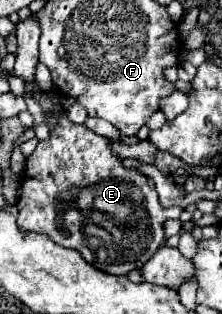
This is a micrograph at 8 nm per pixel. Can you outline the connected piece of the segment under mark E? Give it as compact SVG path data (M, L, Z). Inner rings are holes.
M63 110L51 138L27 156L23 180L17 202L19 228L47 234L53 242L77 250L91 266L117 276L147 264L163 240L163 222L181 214L181 208L163 208L143 174L123 168L103 136L69 122Z

